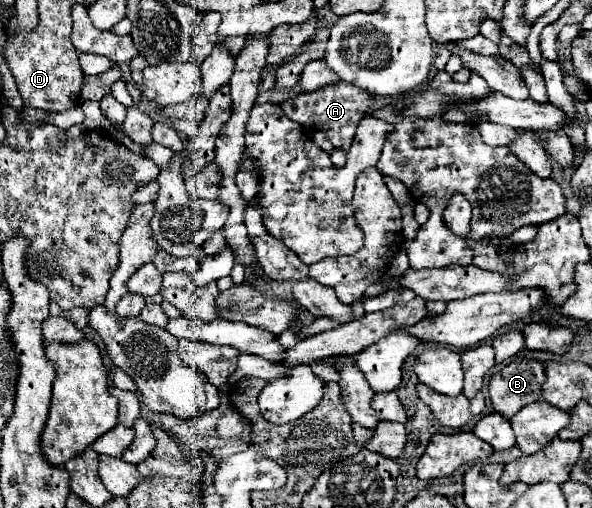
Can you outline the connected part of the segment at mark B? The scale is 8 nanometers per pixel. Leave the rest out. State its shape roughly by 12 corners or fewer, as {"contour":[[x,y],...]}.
{"contour":[[516,358],[490,378],[492,408],[512,418],[540,402],[544,362]]}

